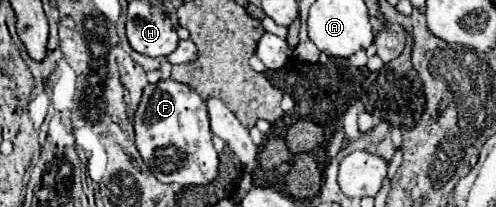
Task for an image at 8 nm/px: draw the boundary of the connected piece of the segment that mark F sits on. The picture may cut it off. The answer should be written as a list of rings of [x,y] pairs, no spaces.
[[[160,80],[156,86],[150,84],[144,90],[142,102],[136,110],[134,130],[136,130],[136,148],[142,160],[148,164],[148,168],[154,172],[154,176],[160,182],[180,184],[180,186],[198,186],[198,184],[208,184],[218,176],[218,152],[212,144],[208,108],[204,104],[204,98],[196,90],[188,88],[186,84],[180,84],[176,80]]]

